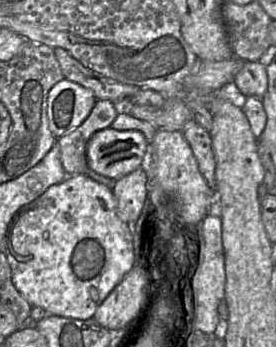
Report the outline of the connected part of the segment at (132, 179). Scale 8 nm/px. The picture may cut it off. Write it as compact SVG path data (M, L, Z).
M142 168L116 180L113 194L119 218L133 226L140 216L147 196L147 176Z

